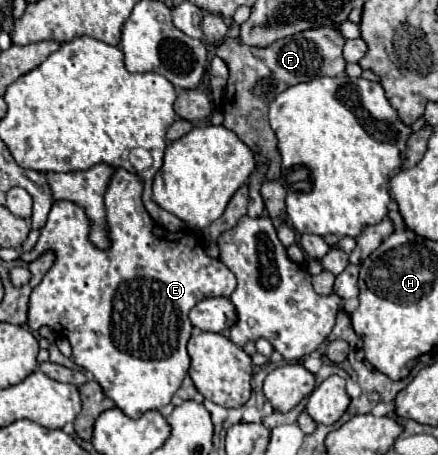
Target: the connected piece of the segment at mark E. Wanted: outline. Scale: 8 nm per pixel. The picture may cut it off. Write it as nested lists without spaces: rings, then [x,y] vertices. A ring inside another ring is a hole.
[[[123,168],[113,172],[105,192],[107,222],[111,226],[109,250],[97,250],[91,246],[87,238],[89,218],[73,202],[59,200],[53,202],[35,248],[31,252],[23,252],[21,256],[23,262],[33,262],[47,250],[55,252],[53,266],[41,284],[31,292],[27,312],[29,328],[39,330],[41,326],[51,326],[57,334],[63,334],[73,346],[73,362],[91,372],[105,396],[111,398],[129,418],[139,418],[149,410],[167,406],[187,376],[189,354],[185,346],[193,328],[187,316],[189,310],[203,298],[229,298],[231,290],[235,290],[235,276],[227,270],[227,266],[223,266],[221,260],[209,258],[187,230],[161,230],[145,210],[141,194],[143,182],[137,174]]]

